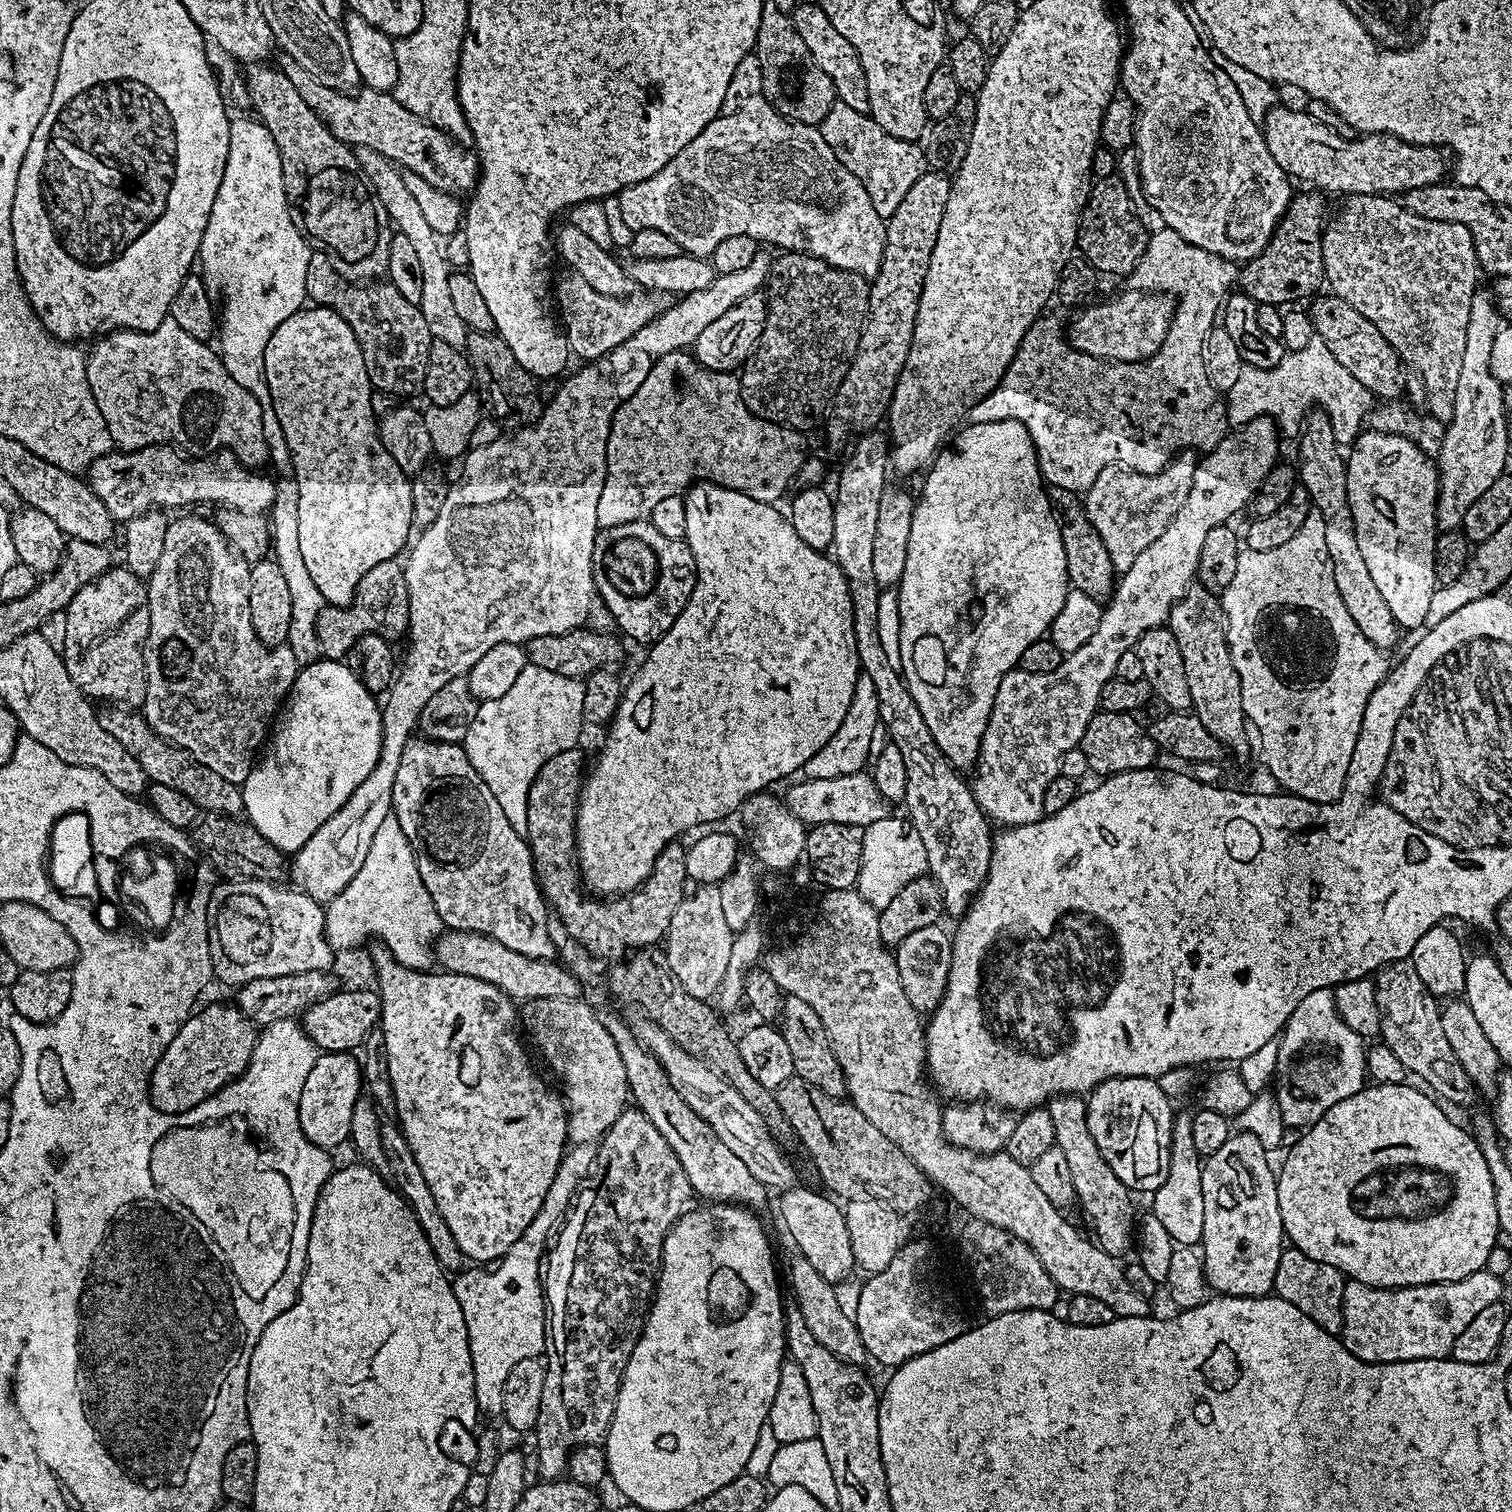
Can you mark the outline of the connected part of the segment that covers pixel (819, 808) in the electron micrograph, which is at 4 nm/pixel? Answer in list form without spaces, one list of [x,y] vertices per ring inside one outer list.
[[[867,771],[855,772],[854,774],[846,774],[842,778],[807,778],[801,779],[801,784],[796,784],[789,790],[786,795],[786,803],[788,809],[792,811],[798,819],[805,825],[825,824],[826,822],[842,822],[843,824],[853,824],[859,828],[885,819],[886,801],[882,798],[882,794],[878,790],[878,786],[873,782],[871,775]]]

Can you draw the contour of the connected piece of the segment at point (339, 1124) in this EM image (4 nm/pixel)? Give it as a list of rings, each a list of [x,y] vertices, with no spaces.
[[[352,1052],[321,1053],[299,1094],[298,1118],[302,1132],[319,1148],[335,1150],[350,1138],[351,1115],[364,1090],[361,1061]]]

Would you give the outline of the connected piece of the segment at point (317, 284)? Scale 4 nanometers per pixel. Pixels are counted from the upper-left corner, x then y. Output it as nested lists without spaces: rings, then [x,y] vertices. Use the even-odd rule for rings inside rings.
[[[315,250],[310,254],[310,262],[306,266],[306,297],[313,305],[322,308],[333,308],[343,320],[354,330],[354,338],[358,338],[358,346],[362,350],[362,358],[366,362],[366,374],[370,378],[373,389],[387,392],[393,398],[412,396],[421,391],[426,378],[426,366],[433,338],[430,326],[426,326],[426,318],[422,318],[419,304],[406,302],[402,294],[387,282],[353,282],[342,278],[338,270],[334,270],[332,259]]]

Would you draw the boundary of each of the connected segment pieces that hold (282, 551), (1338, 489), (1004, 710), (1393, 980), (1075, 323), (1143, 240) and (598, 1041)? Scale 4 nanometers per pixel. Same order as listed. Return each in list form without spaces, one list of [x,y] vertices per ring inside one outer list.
[[[294,472],[286,476],[275,477],[275,500],[270,509],[270,531],[272,533],[272,554],[281,567],[282,574],[289,586],[291,604],[290,634],[287,644],[293,650],[297,665],[312,664],[319,659],[320,647],[317,642],[316,620],[325,607],[322,594],[310,575],[310,570],[303,561],[302,550],[299,549],[299,491],[298,480]]]
[[[1312,410],[1304,416],[1302,427],[1298,433],[1300,440],[1300,464],[1298,463],[1299,483],[1312,499],[1313,509],[1322,514],[1326,522],[1326,554],[1330,554],[1330,562],[1334,570],[1334,586],[1338,586],[1338,598],[1342,598],[1342,606],[1354,618],[1354,626],[1374,642],[1381,650],[1389,650],[1396,644],[1398,625],[1394,614],[1390,614],[1390,606],[1386,606],[1378,585],[1366,566],[1366,558],[1362,558],[1362,550],[1358,550],[1358,534],[1354,530],[1354,518],[1350,510],[1350,498],[1346,490],[1346,463],[1342,445],[1336,439],[1334,426],[1330,426],[1327,411]]]
[[[1262,415],[1232,431],[1225,435],[1219,446],[1197,463],[1194,486],[1190,486],[1190,494],[1182,510],[1174,514],[1170,526],[1166,526],[1166,530],[1162,530],[1162,534],[1158,534],[1158,538],[1154,538],[1154,542],[1150,542],[1150,546],[1146,546],[1146,550],[1142,550],[1142,554],[1134,558],[1134,566],[1130,566],[1130,570],[1123,572],[1115,581],[1110,593],[1112,601],[1103,605],[1102,622],[1098,622],[1098,630],[1094,630],[1090,642],[1067,653],[1061,659],[1058,670],[1050,674],[1013,670],[1002,678],[998,694],[994,698],[994,710],[988,719],[986,734],[982,738],[980,757],[974,765],[976,777],[970,780],[972,796],[989,821],[996,823],[997,820],[1000,826],[1017,828],[1044,819],[1046,786],[1050,786],[1050,782],[1054,782],[1054,778],[1060,775],[1062,754],[1079,745],[1090,718],[1096,715],[1102,686],[1106,686],[1106,682],[1115,677],[1118,658],[1133,651],[1138,638],[1142,638],[1146,630],[1167,625],[1170,610],[1187,594],[1196,580],[1198,554],[1202,554],[1206,534],[1214,530],[1214,526],[1228,524],[1235,512],[1240,512],[1243,508],[1245,511],[1251,505],[1252,497],[1262,486],[1266,474],[1270,474],[1273,464],[1277,463],[1279,456],[1276,455],[1280,452],[1280,440],[1276,437],[1278,424],[1275,419]]]
[[[1411,959],[1396,960],[1393,964],[1384,965],[1375,973],[1374,983],[1380,1011],[1379,1039],[1390,1046],[1390,1050],[1394,1050],[1408,1073],[1413,1077],[1417,1076],[1421,1085],[1429,1084],[1424,1086],[1431,1089],[1441,1101],[1449,1100],[1452,1104],[1470,1103],[1478,1096],[1477,1089],[1466,1074],[1462,1062],[1454,1058],[1454,1050],[1450,1050],[1450,1042],[1446,1042],[1446,1030],[1442,1030],[1437,997],[1429,992],[1422,978],[1418,978],[1418,970],[1414,970]]]
[[[1127,290],[1113,300],[1104,300],[1101,304],[1092,302],[1087,305],[1072,320],[1072,325],[1067,325],[1066,339],[1073,348],[1079,352],[1090,354],[1099,360],[1121,360],[1122,362],[1138,362],[1148,360],[1162,346],[1172,321],[1173,301],[1167,295],[1147,290]]]
[[[1119,174],[1097,179],[1092,185],[1088,201],[1084,211],[1080,213],[1080,229],[1076,235],[1076,246],[1079,255],[1090,261],[1096,268],[1097,273],[1109,272],[1112,276],[1127,277],[1136,269],[1136,264],[1142,258],[1142,254],[1148,245],[1150,233],[1140,221],[1137,205],[1132,203],[1130,194],[1126,194],[1126,186]]]
[[[550,998],[527,1001],[519,1009],[518,1020],[560,1079],[559,1087],[568,1109],[569,1141],[596,1144],[614,1126],[630,1100],[622,1054],[618,1054],[618,1046],[614,1046],[614,1038],[610,1038],[603,1019],[598,1012],[596,1016],[584,998]]]

